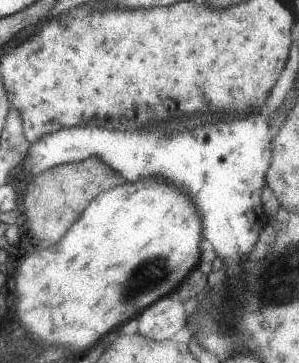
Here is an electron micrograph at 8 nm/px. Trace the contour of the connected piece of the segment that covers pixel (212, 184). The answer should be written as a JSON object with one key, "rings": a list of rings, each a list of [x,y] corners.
{"rings":[[[263,112],[252,114],[246,118],[236,118],[232,121],[222,121],[207,126],[198,126],[193,130],[164,134],[162,131],[98,129],[96,126],[72,126],[62,128],[54,133],[42,136],[30,144],[27,156],[21,161],[26,173],[35,175],[44,173],[51,167],[82,161],[90,156],[99,157],[108,164],[119,176],[128,182],[138,180],[166,180],[174,184],[189,200],[193,201],[203,223],[203,237],[214,247],[214,253],[220,257],[225,266],[228,282],[238,279],[247,269],[246,263],[252,263],[249,258],[257,244],[260,230],[269,219],[262,208],[262,189],[264,189],[265,171],[272,161],[272,138],[269,123]]]}

